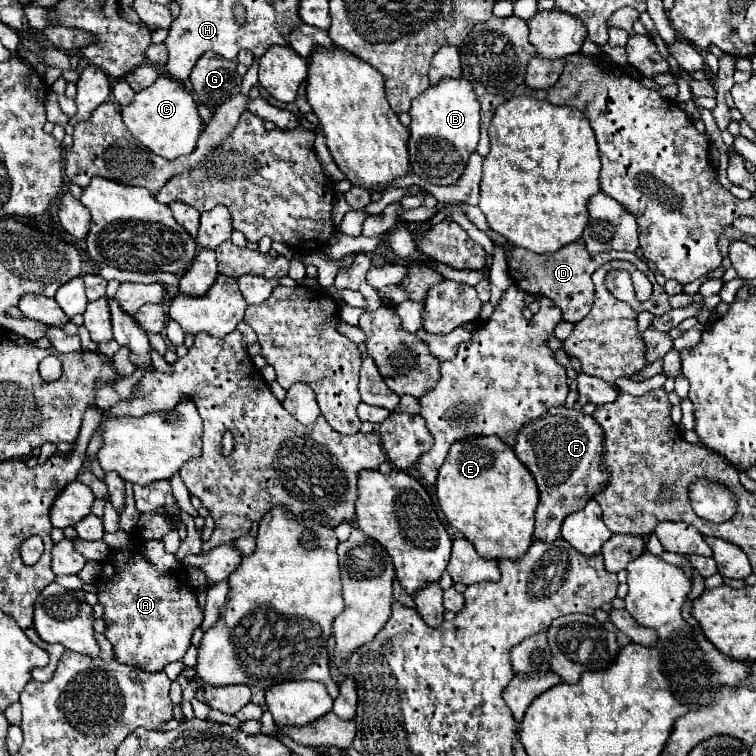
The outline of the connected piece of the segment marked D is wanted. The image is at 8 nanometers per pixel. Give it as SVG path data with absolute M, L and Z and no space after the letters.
M576 239L574 243L562 247L560 251L556 253L550 253L550 255L538 255L538 253L532 253L528 249L520 249L520 247L514 247L514 253L512 257L508 257L508 267L510 267L510 275L516 283L516 287L520 287L522 291L526 293L536 293L536 295L546 295L550 297L560 309L562 309L562 317L568 319L570 323L578 323L580 319L584 319L592 307L592 297L594 297L594 283L590 279L590 275L602 267L604 263L612 261L612 259L626 259L626 261L634 261L634 265L646 273L646 277L650 279L650 283L654 285L654 293L648 301L640 302L632 301L632 309L637 313L642 311L650 311L652 315L664 315L668 313L672 307L670 307L670 295L664 291L664 287L660 287L654 279L654 273L648 269L648 265L641 259L638 259L634 253L618 253L618 251L608 251L608 253L600 253L600 255L590 255L584 247L584 241L582 239Z

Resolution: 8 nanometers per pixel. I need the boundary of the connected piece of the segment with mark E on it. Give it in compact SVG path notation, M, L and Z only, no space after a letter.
M476 437L476 439L462 439L456 441L440 471L436 481L436 495L438 503L448 519L450 525L454 525L484 559L520 559L528 547L532 545L534 535L534 509L538 503L538 487L532 479L532 473L516 459L516 453L512 447L508 447L504 441L492 437Z

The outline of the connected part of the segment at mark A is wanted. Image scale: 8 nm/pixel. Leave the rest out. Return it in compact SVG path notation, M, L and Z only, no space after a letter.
M136 531L132 533L134 545L128 551L110 551L108 559L102 561L102 573L98 585L98 601L104 605L104 621L108 625L106 637L114 645L114 655L120 663L140 667L144 671L162 671L164 665L180 661L190 647L190 637L194 629L202 623L202 611L198 609L196 595L188 589L182 571L158 573L136 547Z

